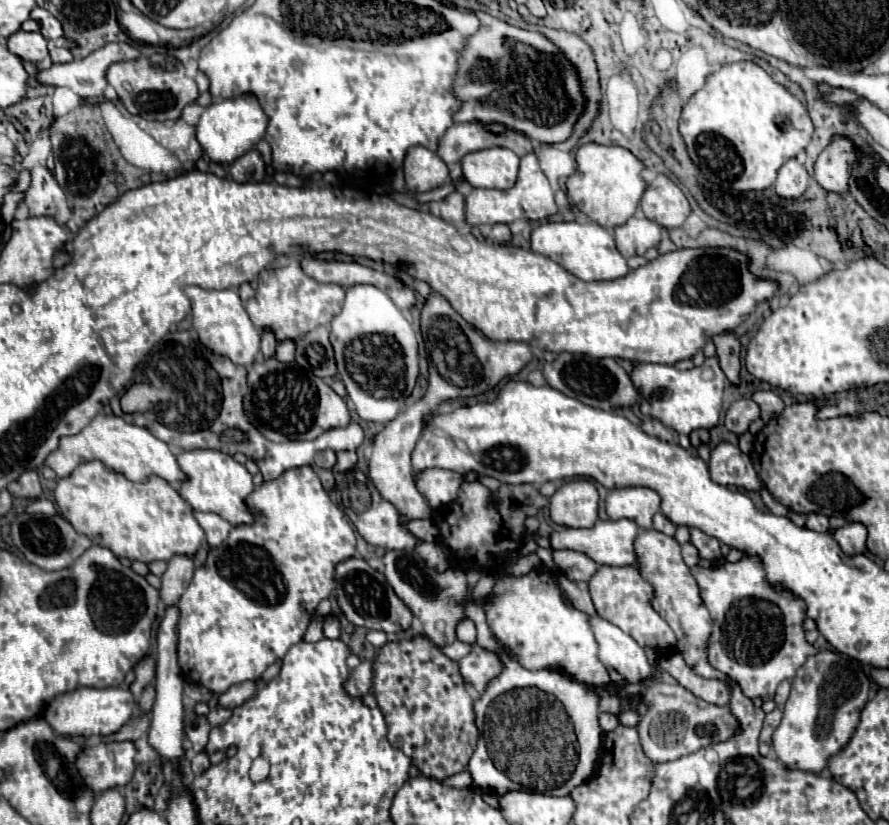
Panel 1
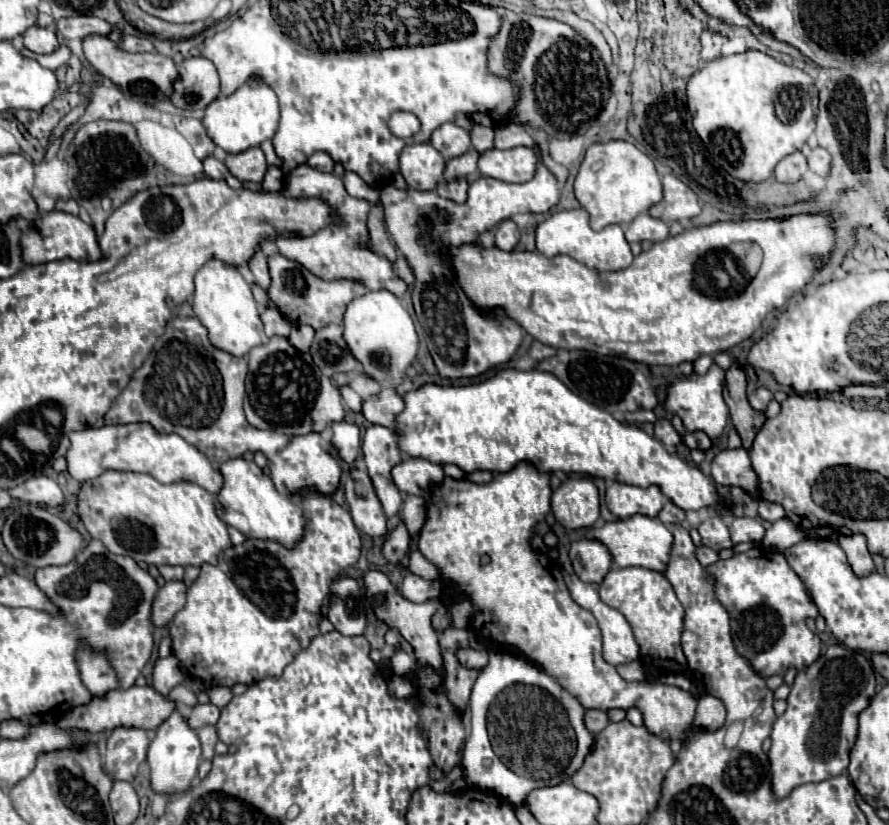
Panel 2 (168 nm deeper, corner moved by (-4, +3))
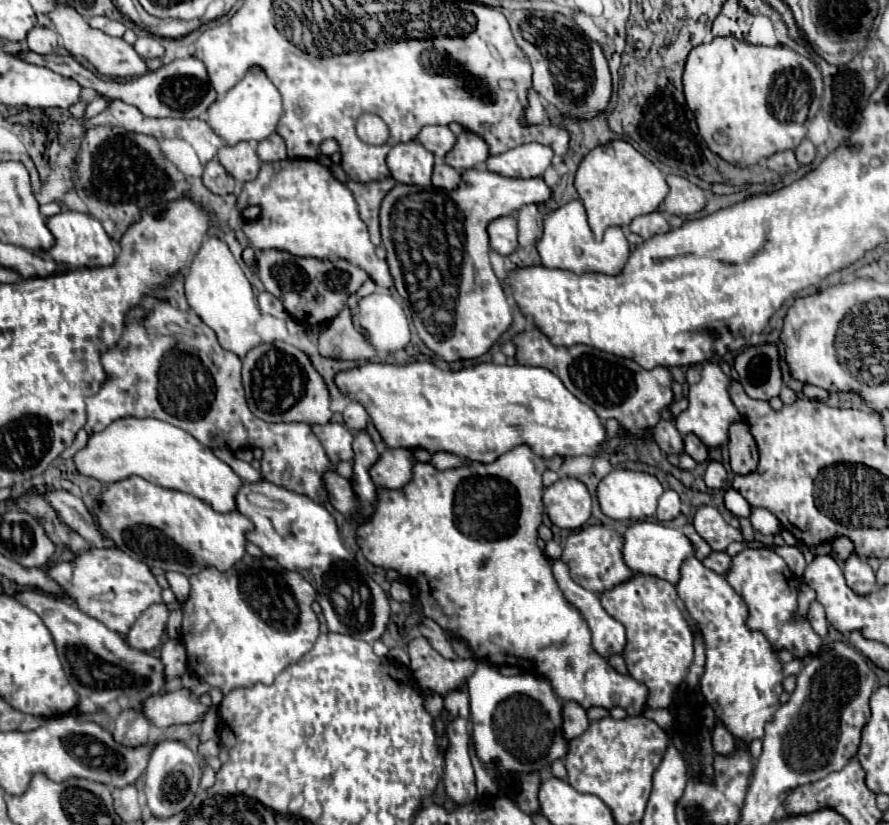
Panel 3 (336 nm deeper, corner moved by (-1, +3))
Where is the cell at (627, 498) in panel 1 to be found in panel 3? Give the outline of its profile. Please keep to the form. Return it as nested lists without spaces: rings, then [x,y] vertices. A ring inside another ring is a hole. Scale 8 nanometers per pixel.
[[[613,469],[597,485],[597,499],[599,499],[601,511],[607,517],[617,521],[625,521],[625,519],[639,521],[639,519],[653,517],[657,509],[657,499],[661,497],[661,493],[663,493],[663,487],[655,475],[629,471],[629,469]]]

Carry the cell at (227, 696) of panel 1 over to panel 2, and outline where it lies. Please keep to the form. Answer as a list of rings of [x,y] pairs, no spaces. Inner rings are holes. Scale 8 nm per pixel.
[[[210,687],[208,695],[210,695],[210,701],[216,707],[220,707],[220,709],[224,709],[232,701],[232,697],[234,697],[234,693],[232,693],[230,687]]]

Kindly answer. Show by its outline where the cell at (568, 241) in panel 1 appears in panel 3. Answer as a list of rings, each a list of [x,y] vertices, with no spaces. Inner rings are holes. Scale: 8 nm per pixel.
[[[569,201],[567,205],[549,213],[543,223],[543,237],[537,243],[537,251],[541,261],[549,269],[567,269],[573,273],[605,273],[615,275],[621,273],[623,265],[629,259],[629,243],[621,231],[621,227],[609,227],[601,241],[593,237],[593,231],[587,223],[587,213],[583,203]]]

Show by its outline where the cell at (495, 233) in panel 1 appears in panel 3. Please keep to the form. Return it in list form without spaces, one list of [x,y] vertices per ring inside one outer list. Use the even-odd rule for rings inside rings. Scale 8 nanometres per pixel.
[[[499,217],[487,225],[489,245],[499,255],[511,255],[517,249],[517,219]]]

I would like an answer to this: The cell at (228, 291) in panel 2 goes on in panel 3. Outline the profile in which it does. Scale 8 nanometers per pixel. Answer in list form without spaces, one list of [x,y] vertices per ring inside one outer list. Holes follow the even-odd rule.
[[[209,237],[201,243],[197,255],[193,257],[185,273],[185,295],[189,307],[215,331],[219,345],[225,351],[231,351],[243,359],[255,345],[261,343],[255,331],[255,323],[261,313],[251,283],[235,261],[235,257],[231,255],[227,243],[219,237]]]

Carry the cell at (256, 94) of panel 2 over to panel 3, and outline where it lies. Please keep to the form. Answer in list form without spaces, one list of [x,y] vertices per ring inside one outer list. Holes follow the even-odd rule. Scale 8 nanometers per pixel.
[[[251,67],[247,75],[223,97],[219,97],[211,107],[209,107],[209,119],[207,123],[213,127],[213,131],[227,143],[235,145],[239,141],[263,141],[267,139],[279,123],[279,117],[283,113],[281,105],[281,95],[271,83],[271,79],[263,73],[259,67]]]

